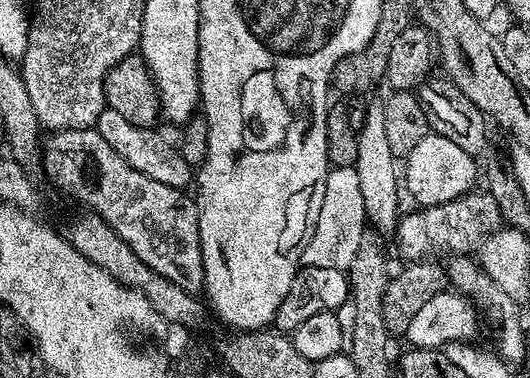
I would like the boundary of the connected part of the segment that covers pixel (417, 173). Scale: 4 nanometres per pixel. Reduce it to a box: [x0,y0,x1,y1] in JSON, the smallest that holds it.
[404,132,480,207]

